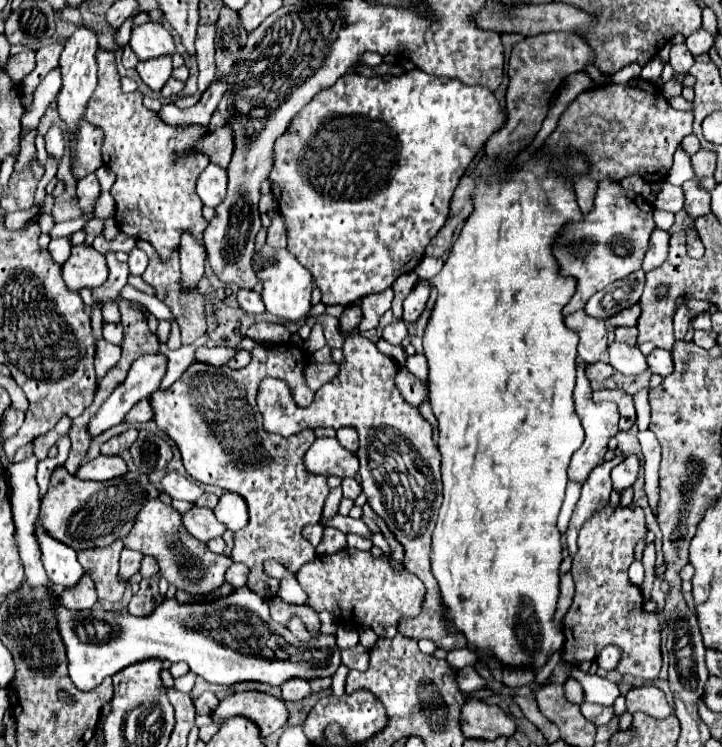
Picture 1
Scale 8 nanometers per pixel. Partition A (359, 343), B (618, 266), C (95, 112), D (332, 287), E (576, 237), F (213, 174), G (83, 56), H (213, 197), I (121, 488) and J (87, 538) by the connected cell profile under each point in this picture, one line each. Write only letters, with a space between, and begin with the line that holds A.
A
B E
C
D
F H
G
I J

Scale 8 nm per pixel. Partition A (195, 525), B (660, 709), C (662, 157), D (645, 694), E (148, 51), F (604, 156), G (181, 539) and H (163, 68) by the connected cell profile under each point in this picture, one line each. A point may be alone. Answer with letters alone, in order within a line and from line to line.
A
B D
C F
E
G
H

